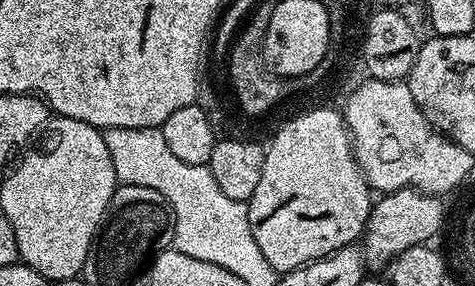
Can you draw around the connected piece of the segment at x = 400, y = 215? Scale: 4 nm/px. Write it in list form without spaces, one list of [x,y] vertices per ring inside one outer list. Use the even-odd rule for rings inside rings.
[[[402,188],[380,195],[372,203],[371,217],[361,237],[361,251],[366,263],[390,265],[409,246],[427,244],[443,228],[443,204],[438,195],[420,192],[418,188]]]

